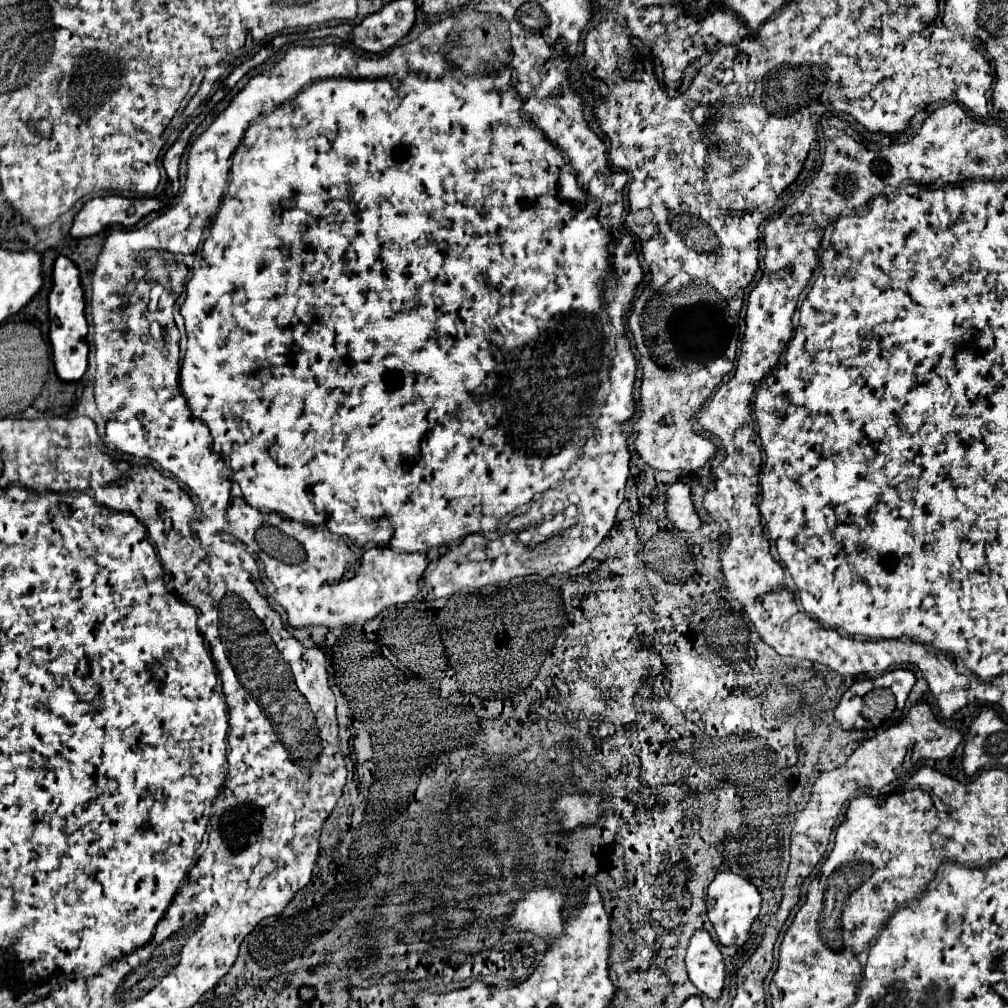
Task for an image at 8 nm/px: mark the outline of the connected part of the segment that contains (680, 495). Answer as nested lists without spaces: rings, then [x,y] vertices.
[[[677,482],[667,490],[667,518],[683,532],[695,532],[701,526],[687,484]]]

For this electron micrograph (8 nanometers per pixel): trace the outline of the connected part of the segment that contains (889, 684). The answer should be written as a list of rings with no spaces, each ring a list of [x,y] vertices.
[[[899,668],[899,670],[891,670],[883,676],[879,676],[877,680],[873,680],[873,686],[875,688],[891,688],[891,692],[895,694],[897,698],[897,710],[895,710],[895,716],[901,714],[903,710],[903,704],[915,684],[915,674],[911,670],[905,670],[905,668]]]

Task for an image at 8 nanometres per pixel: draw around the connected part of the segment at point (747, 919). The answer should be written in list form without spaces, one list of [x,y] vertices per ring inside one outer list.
[[[719,872],[707,892],[707,910],[719,942],[723,946],[743,946],[749,940],[751,924],[761,912],[761,894],[749,880],[731,872]]]

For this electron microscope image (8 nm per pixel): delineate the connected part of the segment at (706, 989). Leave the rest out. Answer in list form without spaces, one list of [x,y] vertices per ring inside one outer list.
[[[697,930],[691,938],[687,956],[687,974],[691,982],[711,1000],[717,1000],[725,986],[725,964],[717,942],[707,930]]]

